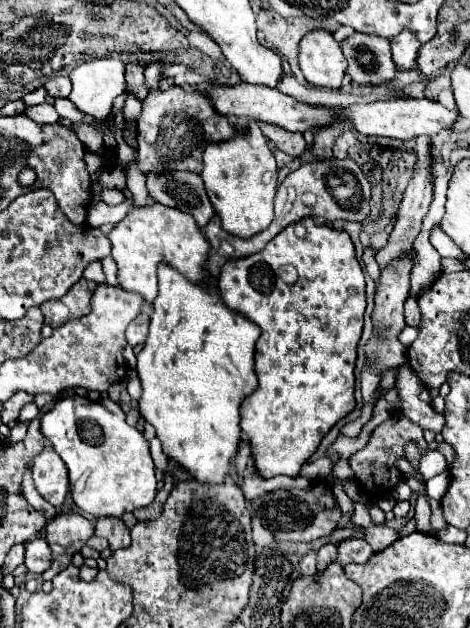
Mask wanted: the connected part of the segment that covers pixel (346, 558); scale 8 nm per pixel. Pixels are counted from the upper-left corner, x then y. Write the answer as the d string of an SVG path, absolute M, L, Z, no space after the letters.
M347 539L337 547L337 563L349 565L349 563L365 563L375 553L371 545L365 539Z

